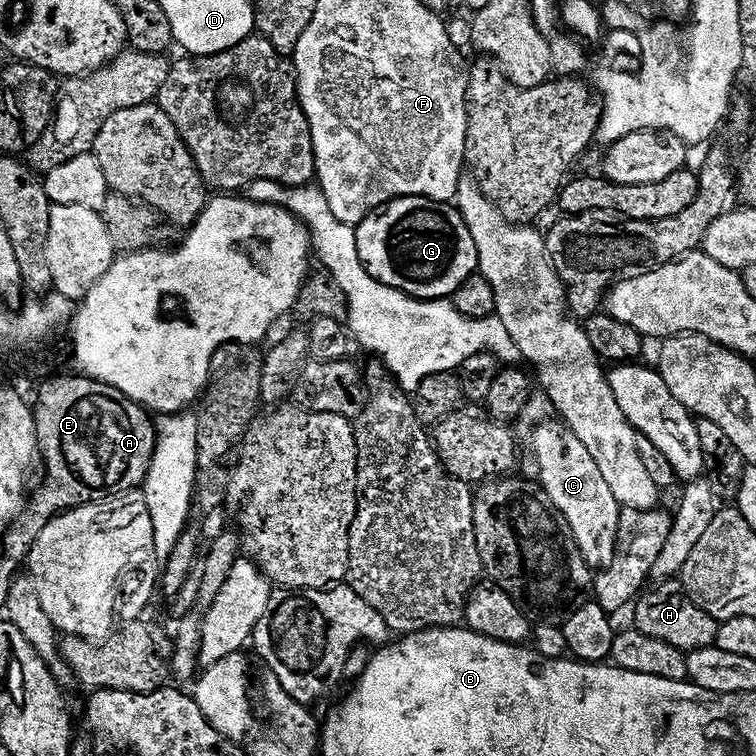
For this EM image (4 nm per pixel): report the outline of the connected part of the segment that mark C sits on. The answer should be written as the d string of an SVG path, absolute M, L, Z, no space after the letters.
M563 423L544 424L536 432L532 444L536 447L536 460L540 463L539 483L550 502L564 516L576 544L588 567L593 570L609 568L616 557L616 539L620 529L620 503L610 491L598 462L582 446L582 442Z

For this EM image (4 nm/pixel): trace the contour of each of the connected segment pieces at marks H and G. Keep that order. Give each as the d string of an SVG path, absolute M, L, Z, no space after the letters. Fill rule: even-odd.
M671 578L655 585L656 589L645 591L635 601L636 622L634 628L659 642L666 642L685 654L716 647L720 624L706 610L702 610L686 594L683 583Z
M403 196L391 200L380 211L371 212L355 232L354 243L368 273L378 282L415 300L446 300L455 296L470 277L477 275L480 267L478 246L474 246L462 214L448 202L428 200L425 196Z

